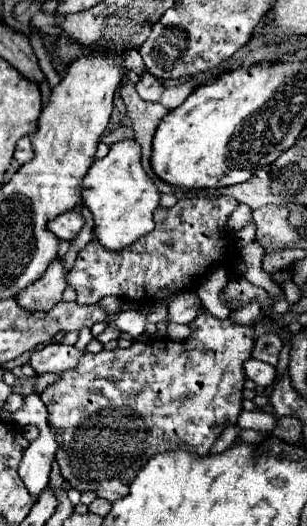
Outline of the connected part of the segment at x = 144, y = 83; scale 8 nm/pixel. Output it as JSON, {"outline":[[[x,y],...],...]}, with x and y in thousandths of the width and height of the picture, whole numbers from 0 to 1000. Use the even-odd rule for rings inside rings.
{"outline":[[[466,139],[446,158],[446,177],[472,192],[518,192],[524,177],[531,177],[531,158],[511,146],[498,146],[492,139]]]}

